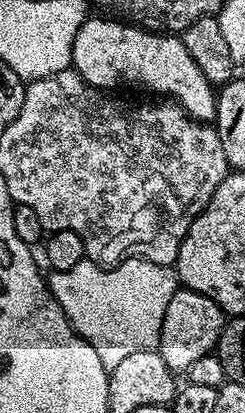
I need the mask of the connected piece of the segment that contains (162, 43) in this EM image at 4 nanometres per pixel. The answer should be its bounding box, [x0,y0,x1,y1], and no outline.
[71,16,216,123]

